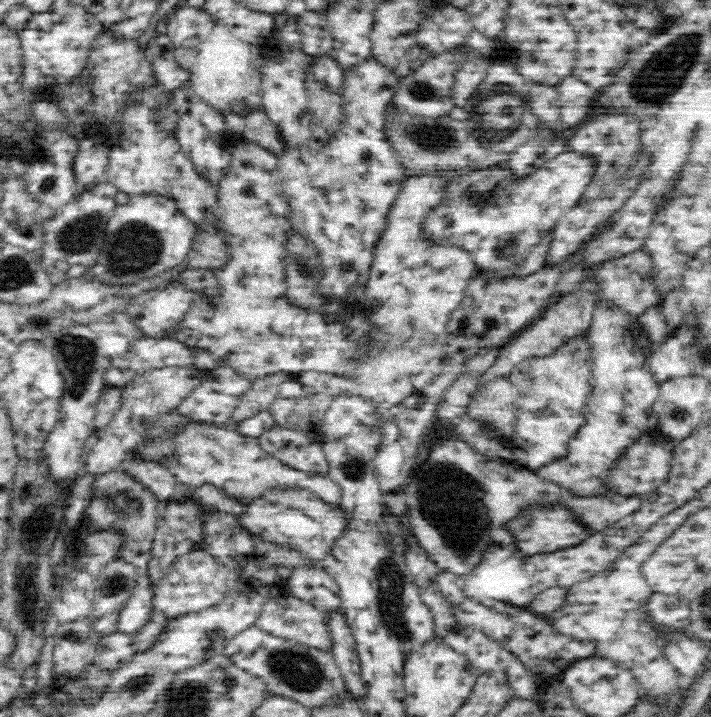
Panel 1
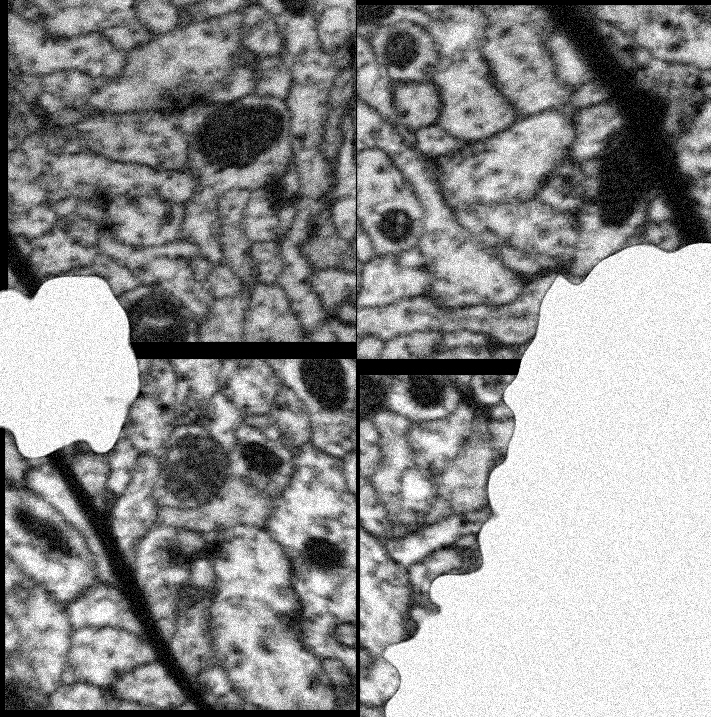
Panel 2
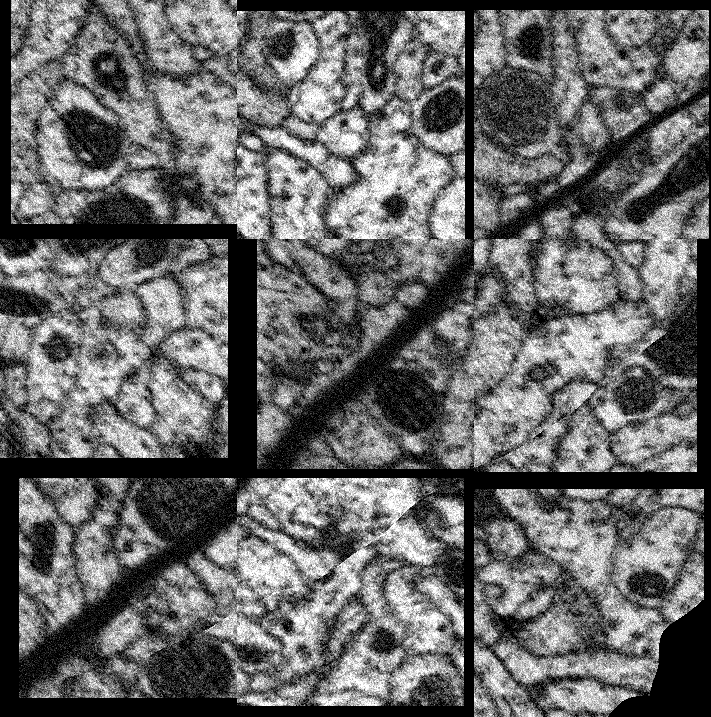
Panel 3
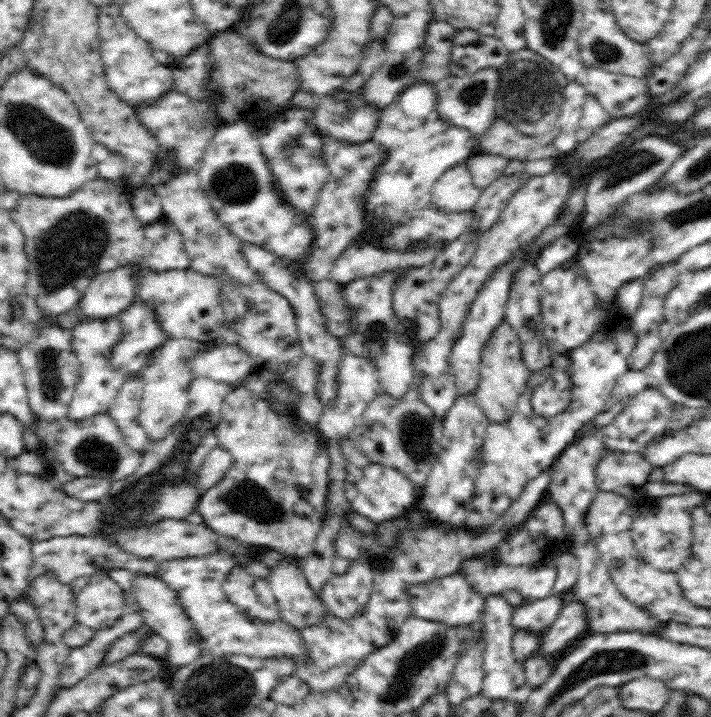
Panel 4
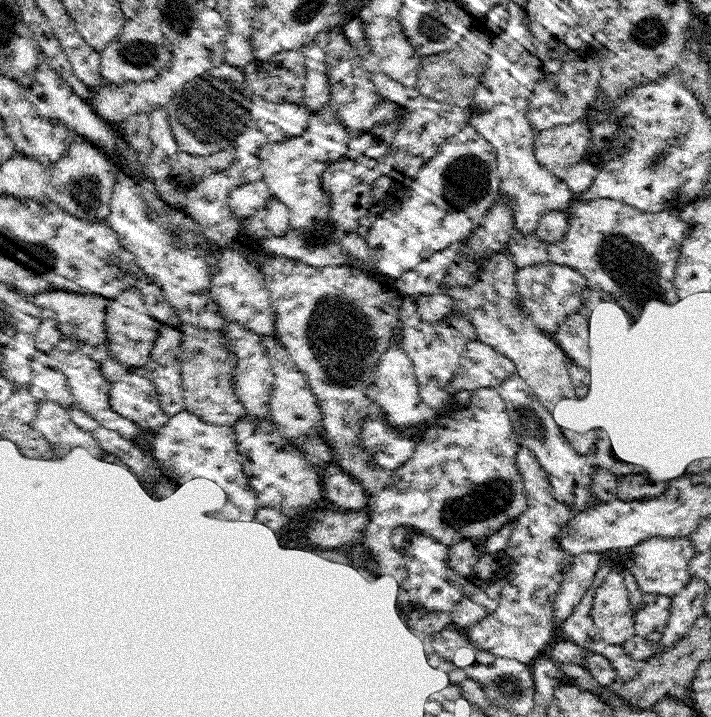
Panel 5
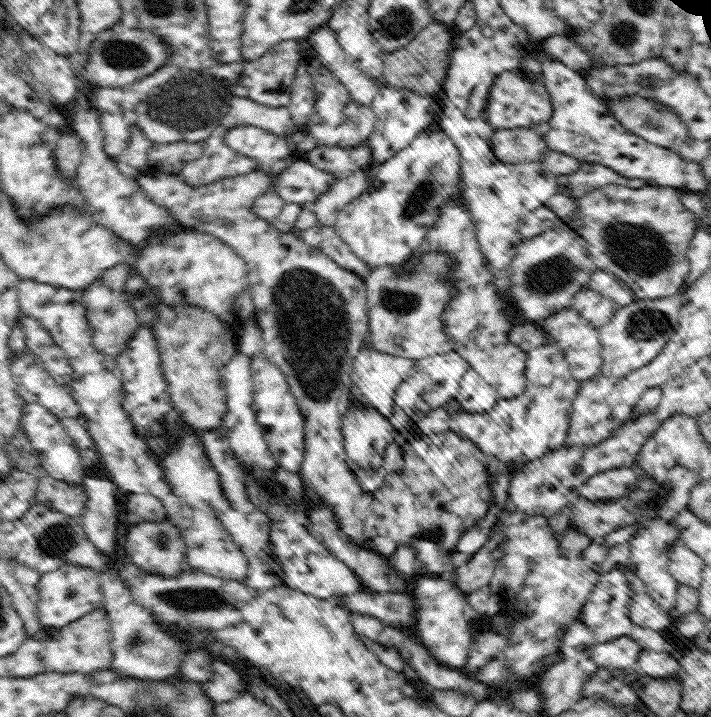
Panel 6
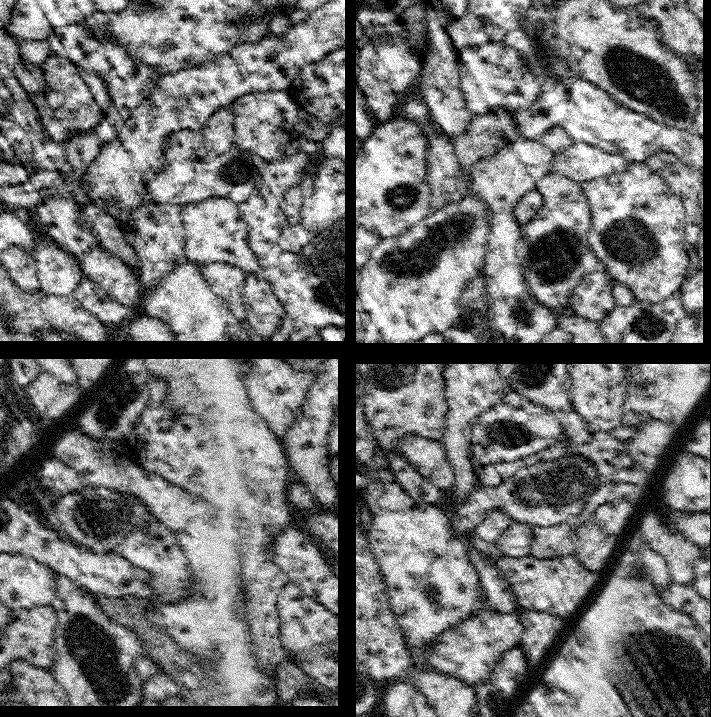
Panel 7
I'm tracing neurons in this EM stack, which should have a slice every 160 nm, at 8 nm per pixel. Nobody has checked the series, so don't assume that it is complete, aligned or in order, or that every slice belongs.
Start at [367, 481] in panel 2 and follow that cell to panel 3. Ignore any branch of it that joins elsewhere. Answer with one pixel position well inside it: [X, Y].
[344, 134]

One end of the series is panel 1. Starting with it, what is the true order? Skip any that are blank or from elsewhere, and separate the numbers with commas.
1, 2, 3, 4, 5, 6, 7

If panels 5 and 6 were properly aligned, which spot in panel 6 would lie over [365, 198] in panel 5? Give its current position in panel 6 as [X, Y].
[345, 190]

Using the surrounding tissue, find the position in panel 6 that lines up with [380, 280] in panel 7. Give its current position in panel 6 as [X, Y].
[377, 305]

